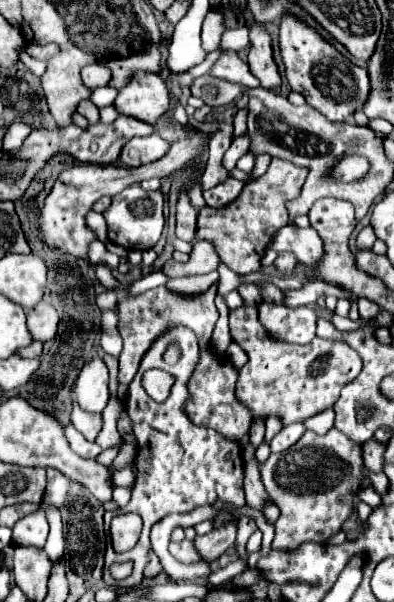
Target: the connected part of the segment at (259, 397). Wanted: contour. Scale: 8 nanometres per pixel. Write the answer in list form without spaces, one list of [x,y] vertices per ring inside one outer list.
[[[256,306],[230,310],[230,330],[232,340],[248,354],[248,362],[240,368],[236,396],[252,410],[254,418],[278,414],[284,424],[304,422],[306,418],[332,408],[340,390],[362,370],[360,356],[346,342],[314,338],[312,342],[298,346],[274,340],[258,322]]]

